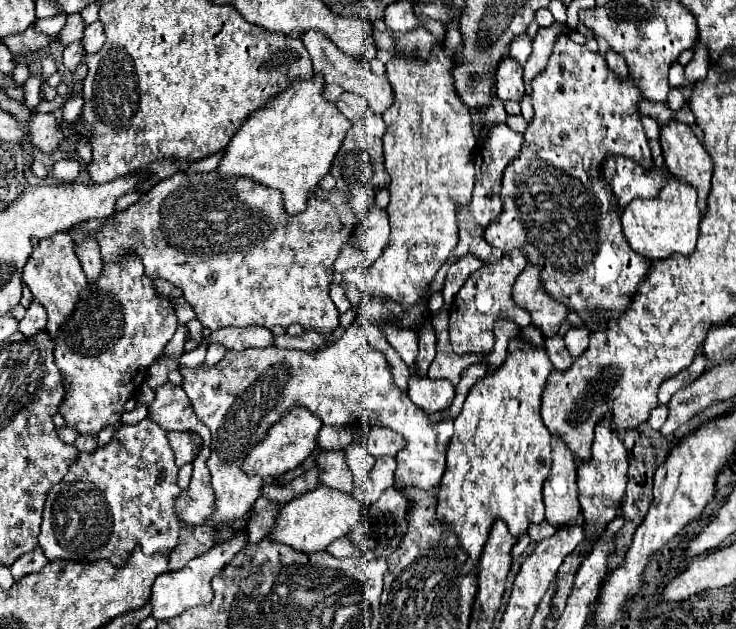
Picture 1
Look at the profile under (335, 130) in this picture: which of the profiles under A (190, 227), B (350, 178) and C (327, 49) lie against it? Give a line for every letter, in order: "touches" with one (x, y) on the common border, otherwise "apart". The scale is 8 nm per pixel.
A: touches (269, 187)
B: touches (346, 118)
C: touches (322, 77)

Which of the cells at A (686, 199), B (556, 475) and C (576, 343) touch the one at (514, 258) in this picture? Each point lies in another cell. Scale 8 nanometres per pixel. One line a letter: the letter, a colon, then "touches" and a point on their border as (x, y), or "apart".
A: apart
B: apart
C: apart

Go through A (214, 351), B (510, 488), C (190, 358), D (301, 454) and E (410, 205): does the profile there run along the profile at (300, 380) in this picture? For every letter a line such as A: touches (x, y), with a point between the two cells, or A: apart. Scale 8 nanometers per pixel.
A: touches (216, 361)
B: touches (444, 454)
C: touches (190, 367)
D: touches (267, 432)
E: touches (359, 323)

